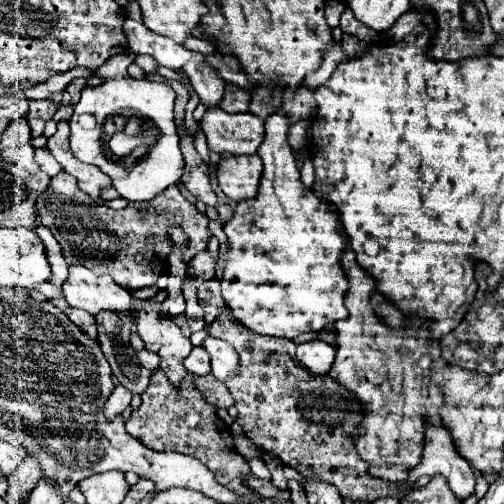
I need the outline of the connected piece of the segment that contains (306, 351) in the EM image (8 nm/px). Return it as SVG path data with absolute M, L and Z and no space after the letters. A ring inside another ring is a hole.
M311 340L297 346L297 360L313 374L327 374L335 360L335 348L321 340Z

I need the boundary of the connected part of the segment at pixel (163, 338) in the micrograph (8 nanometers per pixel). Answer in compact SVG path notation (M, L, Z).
M135 300L137 310L137 332L145 344L145 348L161 358L159 368L171 380L171 384L179 386L187 376L183 360L191 352L191 342L179 330L179 326L171 318L159 316L159 302L151 300Z

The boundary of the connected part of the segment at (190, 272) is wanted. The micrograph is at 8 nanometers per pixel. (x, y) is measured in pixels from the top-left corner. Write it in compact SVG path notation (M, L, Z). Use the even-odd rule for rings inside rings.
M209 252L197 254L189 264L187 264L187 278L203 278L209 280L215 274L215 258Z

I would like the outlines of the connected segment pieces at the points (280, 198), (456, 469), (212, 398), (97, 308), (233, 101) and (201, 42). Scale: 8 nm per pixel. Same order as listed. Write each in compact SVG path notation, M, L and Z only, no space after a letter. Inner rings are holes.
M281 110L265 120L265 140L257 152L265 166L259 192L255 198L239 202L233 218L223 224L229 252L223 266L221 296L227 308L233 308L235 320L251 332L293 340L303 332L319 332L327 324L349 316L343 304L343 296L347 294L347 276L341 266L341 254L347 248L347 238L337 212L331 212L331 208L299 180L295 156L287 142L287 130L289 122Z
M427 426L425 428L425 450L421 456L421 462L417 468L409 472L407 478L413 478L413 482L419 480L419 476L445 476L449 482L449 488L457 496L457 500L467 500L475 492L475 474L467 466L467 462L459 456L457 448L451 442L449 430L445 426Z
M199 376L193 380L196 388L202 393L207 402L216 408L229 408L233 406L233 396L227 390L226 385L221 380L215 380L215 376Z
M71 266L69 280L63 284L63 294L71 308L87 310L93 316L109 310L119 316L129 316L135 322L133 296L115 284L109 274L107 278L99 278L83 266Z
M227 84L223 100L219 102L219 108L223 108L229 114L249 112L249 102L251 102L251 96L245 88L233 88L233 84Z
M195 37L188 38L185 41L184 46L203 55L213 53L217 50L217 44L215 44L214 42Z

